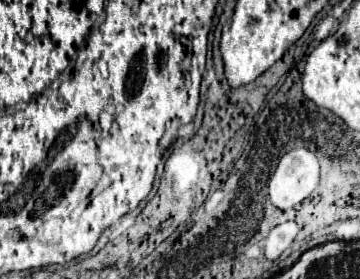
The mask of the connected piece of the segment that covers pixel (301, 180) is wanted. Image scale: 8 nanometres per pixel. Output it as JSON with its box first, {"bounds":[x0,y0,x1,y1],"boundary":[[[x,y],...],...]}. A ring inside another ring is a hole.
{"bounds":[268,148,318,210],"boundary":[[[306,148],[286,152],[278,162],[276,172],[270,176],[268,186],[270,200],[276,208],[288,210],[300,204],[318,186],[316,156]]]}

